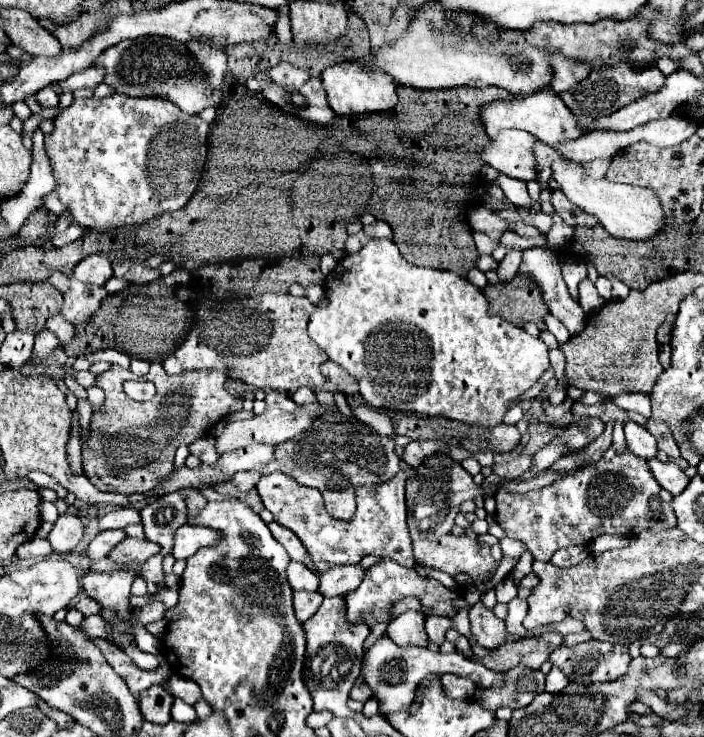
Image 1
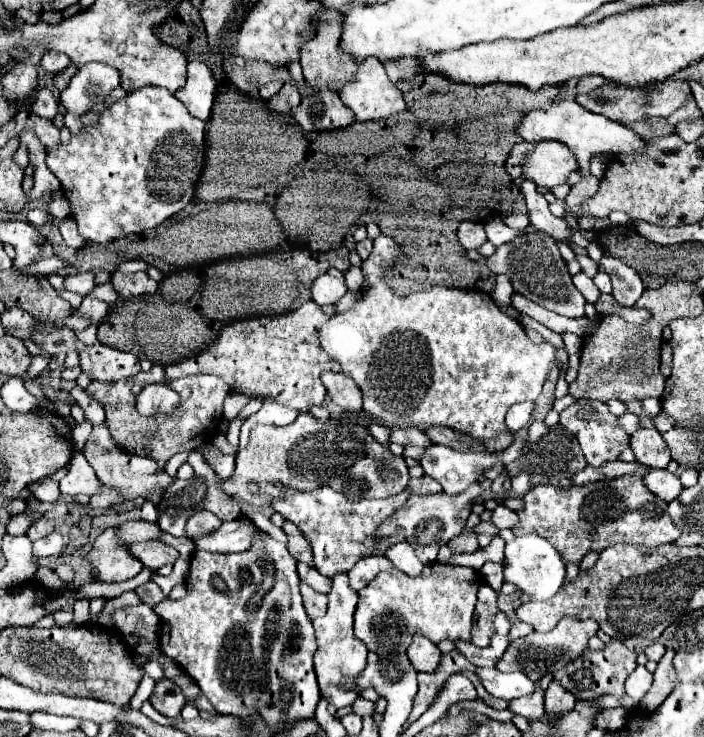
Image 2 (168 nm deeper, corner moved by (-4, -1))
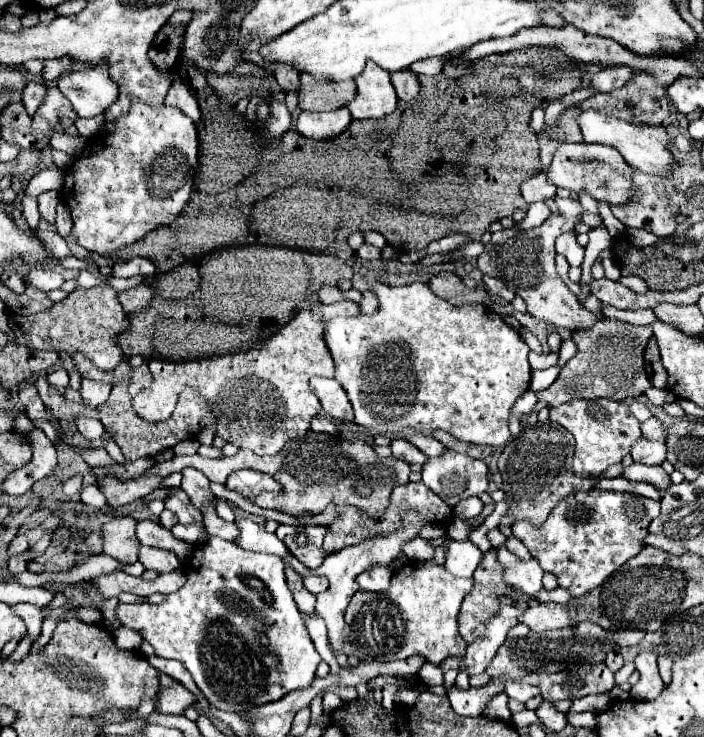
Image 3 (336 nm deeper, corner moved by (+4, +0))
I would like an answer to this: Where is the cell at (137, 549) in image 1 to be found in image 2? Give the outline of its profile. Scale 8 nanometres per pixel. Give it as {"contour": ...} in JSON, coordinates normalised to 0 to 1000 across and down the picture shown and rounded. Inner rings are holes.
{"contour":[[[210,733],[210,735],[196,735],[185,741],[188,754],[196,754],[196,760],[213,771],[213,773],[224,773],[233,765],[247,765],[253,760],[253,746],[233,738],[230,733]]]}

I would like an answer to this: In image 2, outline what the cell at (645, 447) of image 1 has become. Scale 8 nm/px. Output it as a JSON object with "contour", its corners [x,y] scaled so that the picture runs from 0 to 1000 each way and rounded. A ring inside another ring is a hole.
{"contour":[[[906,583],[898,589],[895,597],[898,613],[909,630],[918,630],[923,635],[946,635],[955,624],[952,611],[946,600],[940,597],[940,589],[935,583]]]}

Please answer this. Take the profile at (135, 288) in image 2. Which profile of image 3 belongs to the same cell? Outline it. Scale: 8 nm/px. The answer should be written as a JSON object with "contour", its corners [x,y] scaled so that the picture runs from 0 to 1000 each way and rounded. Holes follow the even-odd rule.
{"contour":[[[199,384],[193,389],[185,389],[185,392],[168,398],[168,408],[173,411],[179,425],[199,422],[202,417],[207,417],[213,411],[213,406],[216,406],[216,392],[207,384]]]}

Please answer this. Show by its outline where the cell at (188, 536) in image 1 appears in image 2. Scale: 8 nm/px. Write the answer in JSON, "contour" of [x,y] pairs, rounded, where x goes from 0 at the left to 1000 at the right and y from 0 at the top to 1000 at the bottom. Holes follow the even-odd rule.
{"contour":[[[315,708],[310,722],[301,722],[298,727],[290,727],[287,733],[276,733],[278,744],[295,746],[295,749],[347,749],[358,741],[361,727],[366,727],[372,719],[364,716],[361,708]]]}

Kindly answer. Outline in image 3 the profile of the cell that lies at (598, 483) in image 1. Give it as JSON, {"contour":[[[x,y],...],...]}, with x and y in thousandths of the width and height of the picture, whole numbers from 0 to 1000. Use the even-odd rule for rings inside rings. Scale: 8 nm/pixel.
{"contour":[[[818,666],[815,672],[807,672],[787,688],[787,693],[778,699],[778,704],[770,710],[770,715],[759,715],[756,710],[736,707],[727,712],[727,723],[733,731],[739,731],[759,758],[767,761],[773,775],[787,777],[793,783],[795,796],[807,799],[813,810],[824,810],[844,796],[855,794],[855,788],[872,777],[884,764],[889,764],[895,756],[906,753],[915,742],[912,731],[918,731],[918,720],[923,707],[938,696],[938,682],[895,672],[895,669],[875,669],[875,666]]]}

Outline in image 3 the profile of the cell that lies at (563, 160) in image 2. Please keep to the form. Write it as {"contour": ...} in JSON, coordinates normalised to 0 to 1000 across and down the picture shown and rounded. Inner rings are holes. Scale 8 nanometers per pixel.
{"contour":[[[795,194],[787,216],[781,221],[778,237],[776,237],[781,251],[801,254],[807,259],[835,259],[847,273],[858,275],[889,275],[895,262],[898,262],[898,246],[895,246],[895,224],[884,216],[884,210],[864,199],[864,197],[835,197],[835,194]]]}

